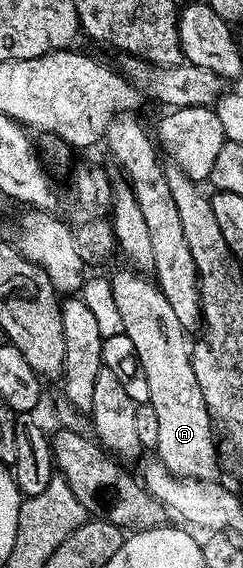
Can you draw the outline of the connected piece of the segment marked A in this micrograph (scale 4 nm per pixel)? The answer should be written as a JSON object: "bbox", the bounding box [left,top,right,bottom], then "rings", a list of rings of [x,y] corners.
{"bbox":[110,269,221,481],"rings":[[[123,269],[116,275],[112,274],[110,279],[121,316],[119,325],[122,333],[130,336],[130,344],[134,344],[142,372],[146,372],[146,384],[150,388],[147,405],[152,406],[154,416],[158,416],[155,457],[174,476],[213,481],[220,470],[221,455],[214,437],[212,417],[208,415],[202,388],[198,388],[198,376],[194,376],[189,335],[182,328],[174,308],[170,308],[170,300],[166,300],[159,285],[135,269]]]}

